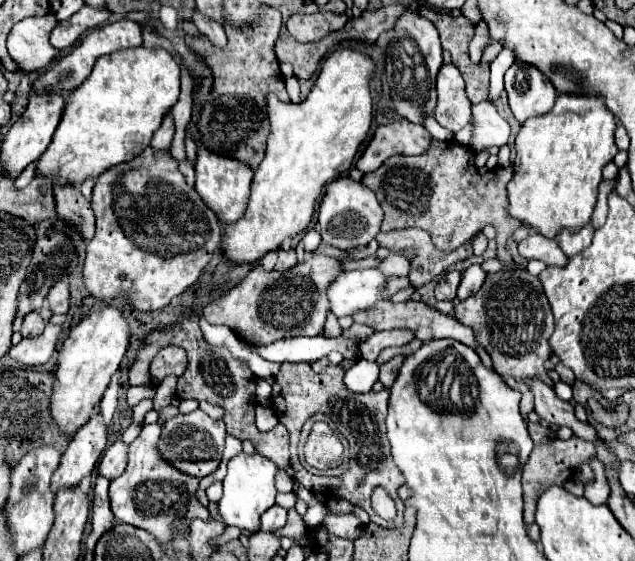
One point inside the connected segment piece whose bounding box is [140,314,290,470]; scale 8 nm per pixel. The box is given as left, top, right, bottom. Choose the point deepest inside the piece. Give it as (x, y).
(213, 374)

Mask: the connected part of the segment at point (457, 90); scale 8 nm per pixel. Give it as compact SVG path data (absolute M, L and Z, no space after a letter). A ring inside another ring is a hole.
M442 64L436 80L438 104L434 118L442 128L450 132L460 132L470 122L470 100L464 94L462 74L452 64Z

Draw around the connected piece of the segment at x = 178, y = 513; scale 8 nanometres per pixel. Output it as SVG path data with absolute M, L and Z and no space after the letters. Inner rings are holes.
M158 422L144 424L140 436L128 446L126 472L110 482L110 504L120 522L144 528L154 534L160 544L168 544L172 538L172 524L180 530L182 524L190 524L194 518L210 518L210 514L208 508L204 508L196 498L198 478L178 472L158 454L156 442L160 440L160 432L162 426Z

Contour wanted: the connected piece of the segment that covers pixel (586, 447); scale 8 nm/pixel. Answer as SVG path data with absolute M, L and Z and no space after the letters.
M572 436L568 440L554 440L548 446L536 446L528 458L528 462L524 464L524 474L522 474L522 486L524 486L524 522L526 524L534 524L534 512L536 512L536 502L538 502L538 494L542 494L542 490L546 486L564 486L570 478L574 478L576 468L584 462L588 462L590 458L594 458L594 444Z

